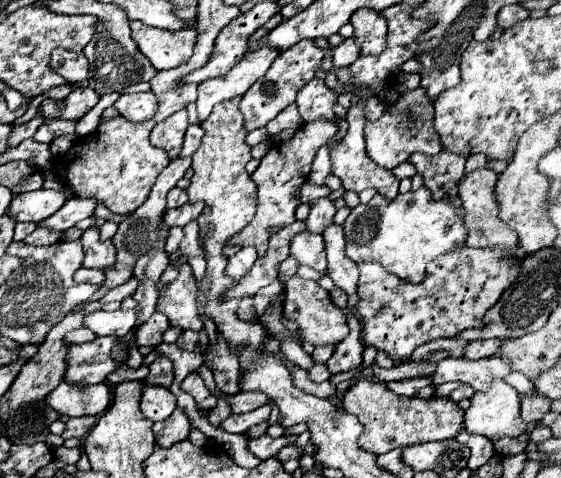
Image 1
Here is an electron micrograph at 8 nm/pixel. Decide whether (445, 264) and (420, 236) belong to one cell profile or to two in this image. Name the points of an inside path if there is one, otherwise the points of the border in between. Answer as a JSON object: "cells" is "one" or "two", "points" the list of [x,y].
{"cells":"two","points":[[410,284],[421,284],[425,280],[426,268],[430,262],[434,261],[441,255],[453,252],[456,246],[460,246],[460,244],[466,244]]}

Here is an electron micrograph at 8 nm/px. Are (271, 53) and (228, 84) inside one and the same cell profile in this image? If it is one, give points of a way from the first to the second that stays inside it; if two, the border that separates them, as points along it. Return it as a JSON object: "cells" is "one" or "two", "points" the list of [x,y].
{"cells":"one","points":[[250,68]]}

